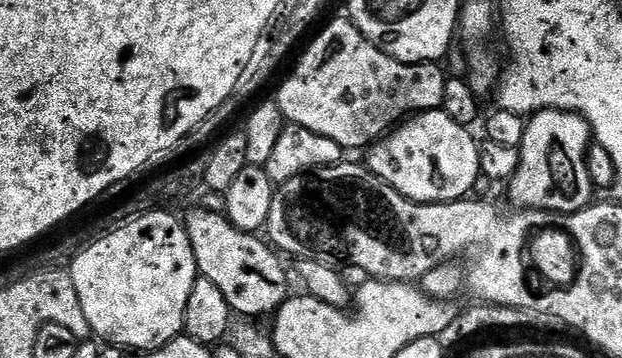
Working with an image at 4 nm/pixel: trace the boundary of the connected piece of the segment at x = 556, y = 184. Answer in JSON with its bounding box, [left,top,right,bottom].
[505,110,597,213]

